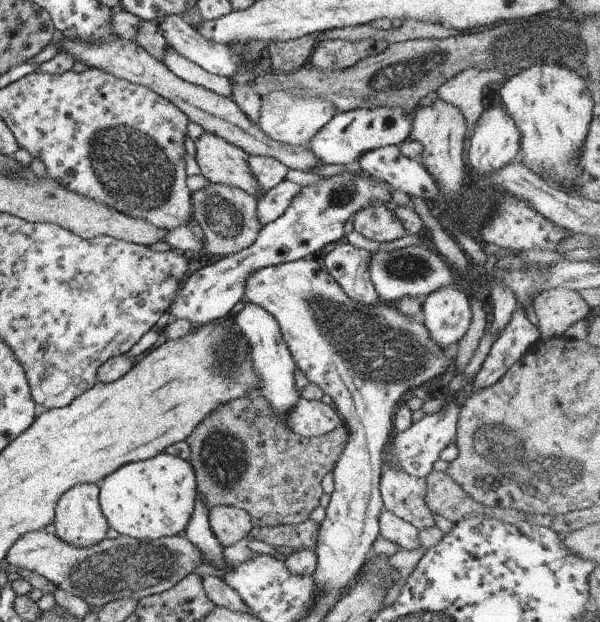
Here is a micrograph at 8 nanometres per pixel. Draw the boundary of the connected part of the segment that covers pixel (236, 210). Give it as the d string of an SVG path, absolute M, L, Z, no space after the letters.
M210 183L206 188L191 193L191 198L194 218L206 236L204 253L208 257L227 257L252 246L258 238L258 232L264 228L258 222L256 198L240 188Z

